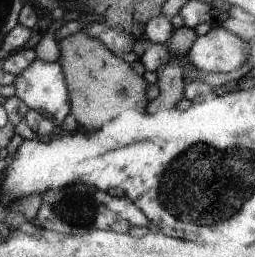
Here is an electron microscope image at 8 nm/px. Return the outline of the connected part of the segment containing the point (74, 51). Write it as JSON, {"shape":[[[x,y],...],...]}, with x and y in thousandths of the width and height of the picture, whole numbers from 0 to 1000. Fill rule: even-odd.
{"shape":[[[318,121],[224,156],[224,171],[239,206],[227,241],[243,253],[275,370],[275,440],[294,447],[325,510],[396,502],[498,428],[573,432],[588,393],[573,366],[580,319],[522,272],[518,249],[427,198],[396,156]]]}

